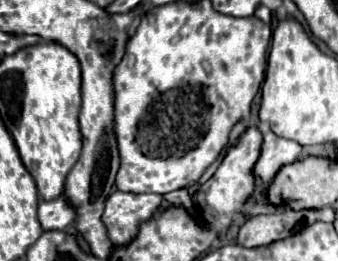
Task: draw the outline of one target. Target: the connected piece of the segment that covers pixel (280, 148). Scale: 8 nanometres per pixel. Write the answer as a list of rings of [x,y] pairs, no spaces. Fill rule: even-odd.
[[[268,131],[264,133],[264,145],[258,163],[254,165],[256,177],[260,177],[264,183],[270,183],[274,175],[284,167],[294,161],[298,161],[302,147],[296,141],[278,137],[276,133]]]

